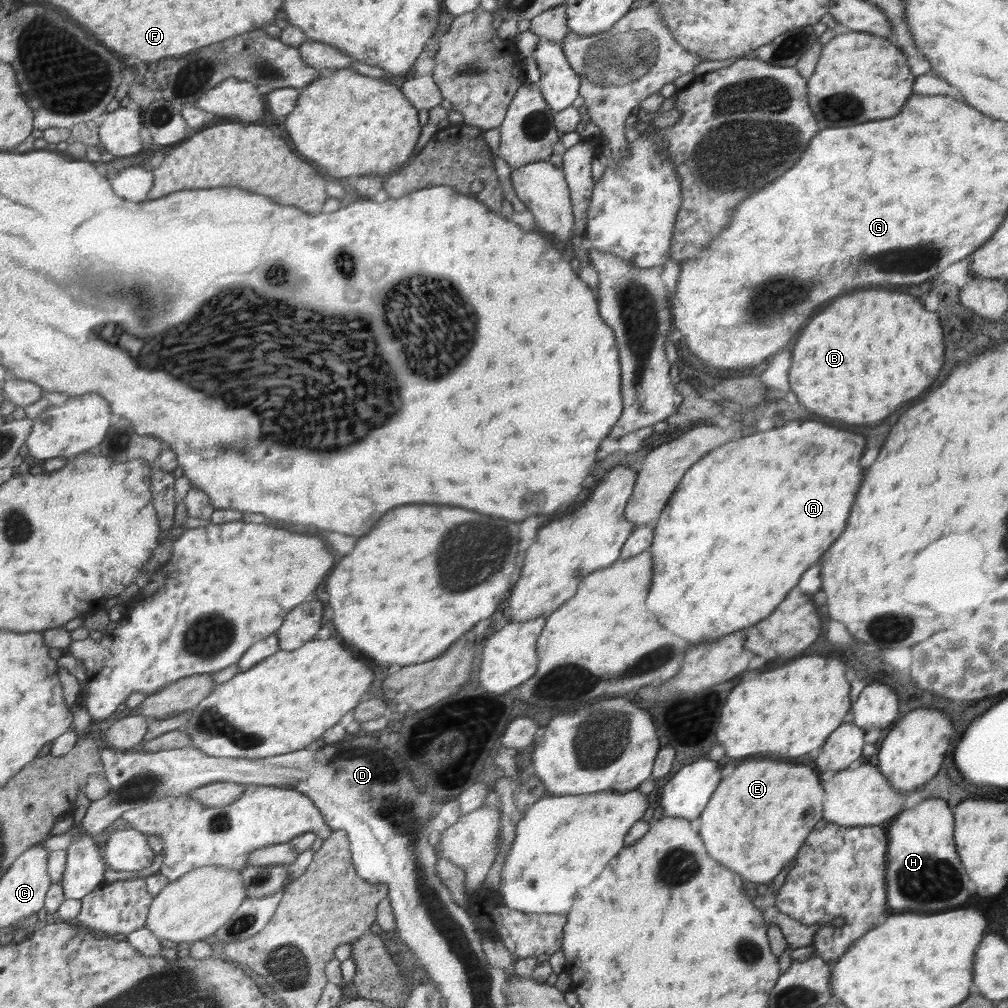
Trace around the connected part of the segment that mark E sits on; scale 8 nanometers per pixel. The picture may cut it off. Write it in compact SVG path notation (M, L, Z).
M754 760L740 764L728 778L724 778L714 790L708 806L700 816L700 834L708 842L708 854L718 862L724 862L729 870L740 874L754 884L772 884L774 876L796 856L798 848L804 846L806 836L822 820L824 793L816 772L810 766L774 762L774 760Z

